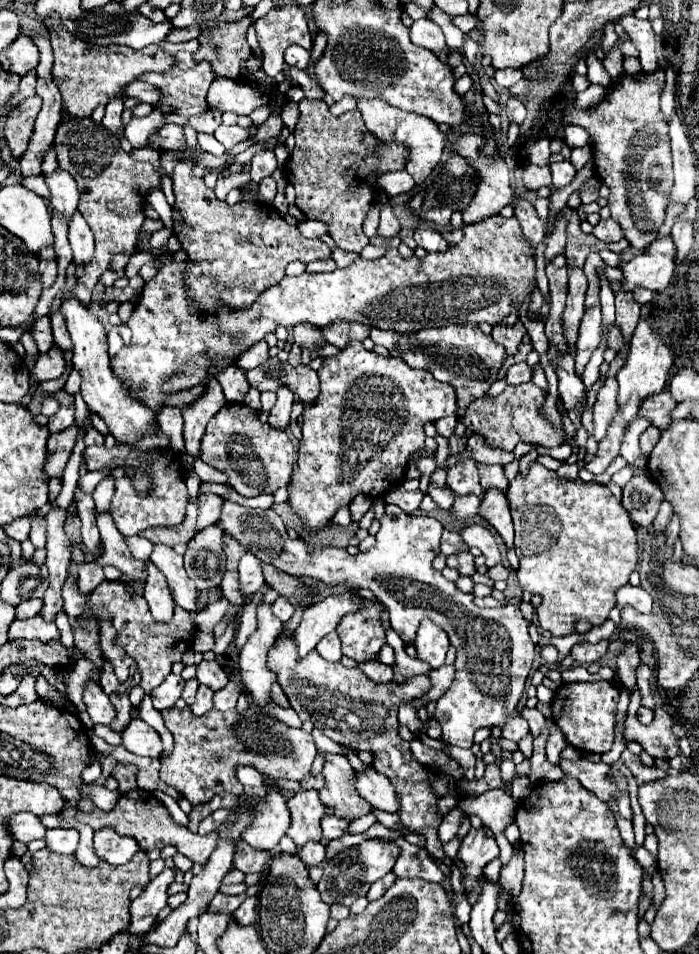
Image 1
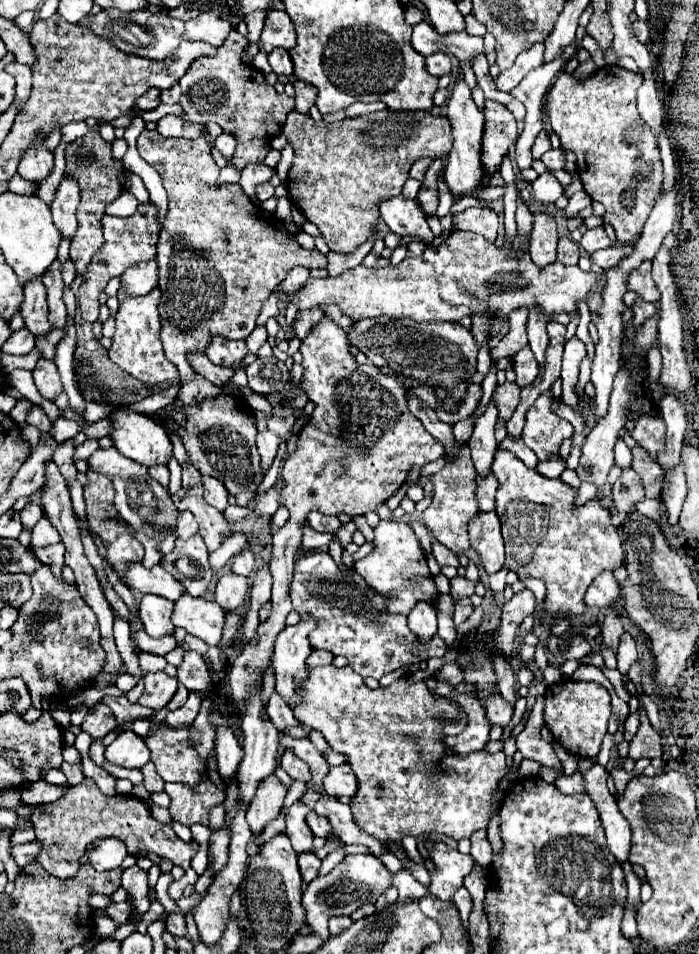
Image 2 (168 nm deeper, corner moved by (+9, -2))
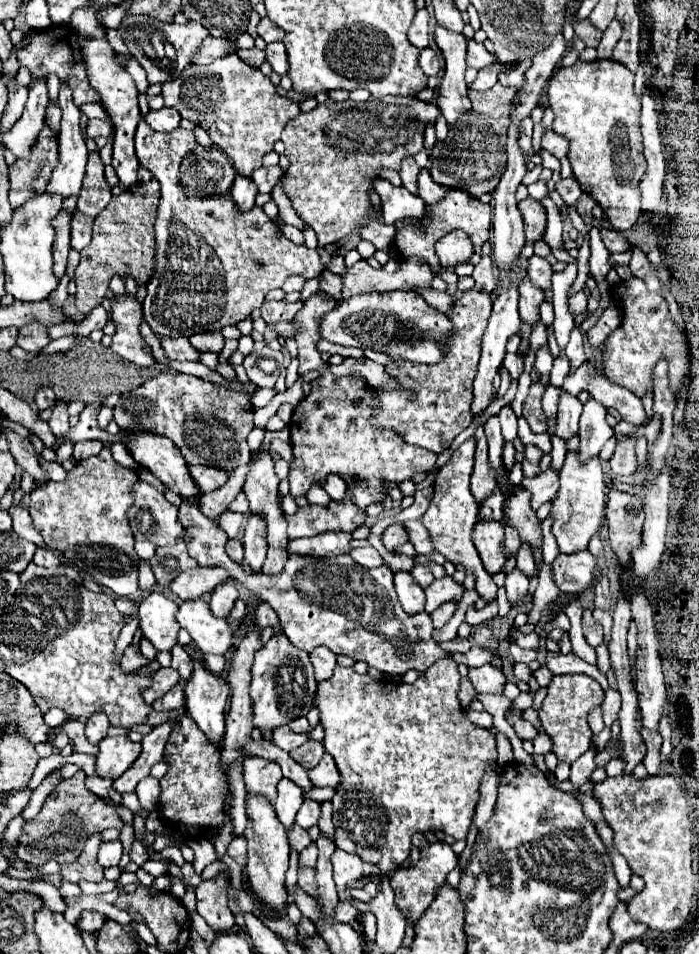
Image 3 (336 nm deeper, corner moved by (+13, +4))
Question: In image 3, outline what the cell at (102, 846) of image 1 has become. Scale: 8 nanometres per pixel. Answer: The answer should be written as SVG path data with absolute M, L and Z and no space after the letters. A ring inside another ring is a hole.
M109 841L109 843L101 845L97 859L99 859L99 865L107 869L107 867L113 867L113 865L119 865L121 855L123 855L121 841Z

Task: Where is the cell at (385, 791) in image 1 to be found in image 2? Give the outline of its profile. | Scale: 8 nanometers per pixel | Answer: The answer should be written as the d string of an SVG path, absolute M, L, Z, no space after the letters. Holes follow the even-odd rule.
M345 763L339 767L331 767L329 775L323 781L325 793L333 797L353 797L357 793L357 777L353 775L353 769Z

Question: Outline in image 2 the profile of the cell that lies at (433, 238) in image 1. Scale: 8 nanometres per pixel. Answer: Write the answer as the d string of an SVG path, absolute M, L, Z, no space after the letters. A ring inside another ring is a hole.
M397 195L393 199L383 199L379 205L381 219L399 237L417 237L423 243L431 243L435 235L427 225L427 215L421 211L415 199L405 199Z

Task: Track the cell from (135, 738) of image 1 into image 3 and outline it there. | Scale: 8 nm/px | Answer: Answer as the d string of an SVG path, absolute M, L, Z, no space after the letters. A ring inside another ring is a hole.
M105 737L99 743L99 755L97 755L97 777L105 779L117 779L121 777L133 761L141 753L141 743L133 743L129 737Z

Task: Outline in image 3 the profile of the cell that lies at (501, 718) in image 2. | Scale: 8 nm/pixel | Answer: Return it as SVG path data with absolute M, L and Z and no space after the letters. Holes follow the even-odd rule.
M491 663L483 667L469 667L469 679L479 693L501 693L505 685L505 675Z

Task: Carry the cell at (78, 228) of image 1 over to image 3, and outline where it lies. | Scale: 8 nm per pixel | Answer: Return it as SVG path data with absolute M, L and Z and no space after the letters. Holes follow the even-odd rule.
M61 83L59 89L59 107L63 111L63 119L59 127L59 165L53 171L47 191L69 197L81 191L81 181L85 177L89 151L79 129L81 111L77 105L73 105L69 85L65 83Z

